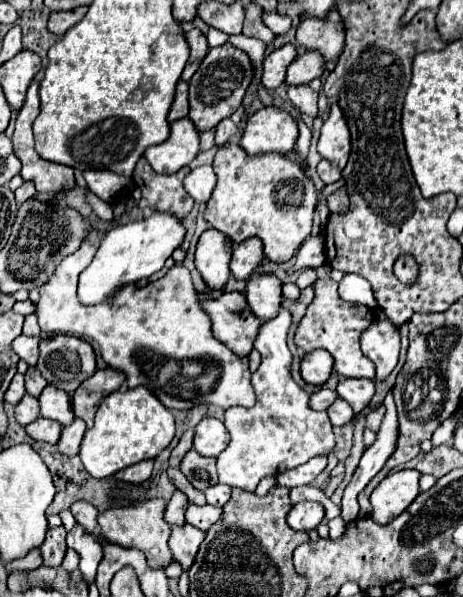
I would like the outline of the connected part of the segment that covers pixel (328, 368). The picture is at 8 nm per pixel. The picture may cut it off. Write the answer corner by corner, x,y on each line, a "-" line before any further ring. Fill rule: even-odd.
316,349
302,359
300,373
302,379
310,385
318,385
318,387
324,385
330,379
332,371
334,371
334,359
324,349

